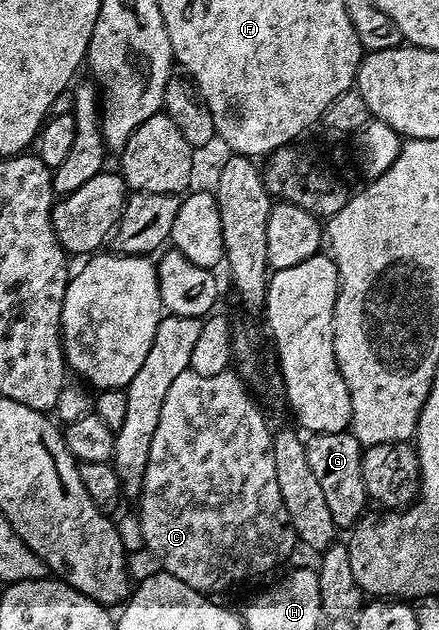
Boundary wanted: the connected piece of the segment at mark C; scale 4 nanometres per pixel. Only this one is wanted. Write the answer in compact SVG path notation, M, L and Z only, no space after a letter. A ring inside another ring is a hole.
M190 370L177 374L173 386L169 386L169 394L165 394L165 402L161 406L161 419L157 422L157 431L153 434L153 446L149 446L149 462L145 466L143 488L137 497L137 515L141 522L143 543L157 557L162 571L173 574L173 578L181 578L185 586L200 594L223 592L230 584L239 584L250 576L263 576L266 572L273 571L294 548L297 548L295 531L281 502L281 489L277 487L277 466L271 449L273 432L272 429L267 429L267 420L263 417L262 410L255 405L255 401L256 397L244 384L238 371L228 370L208 376Z

